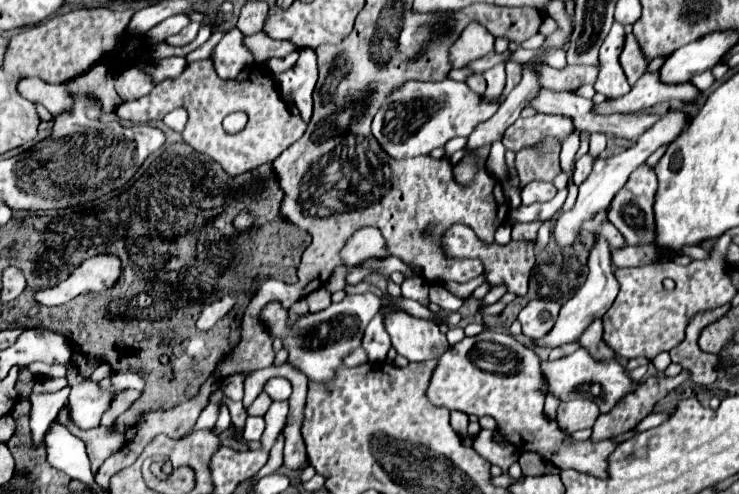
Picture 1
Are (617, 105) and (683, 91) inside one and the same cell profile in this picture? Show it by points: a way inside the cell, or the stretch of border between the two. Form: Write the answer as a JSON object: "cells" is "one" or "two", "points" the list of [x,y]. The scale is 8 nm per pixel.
{"cells":"one","points":[[650,99]]}

